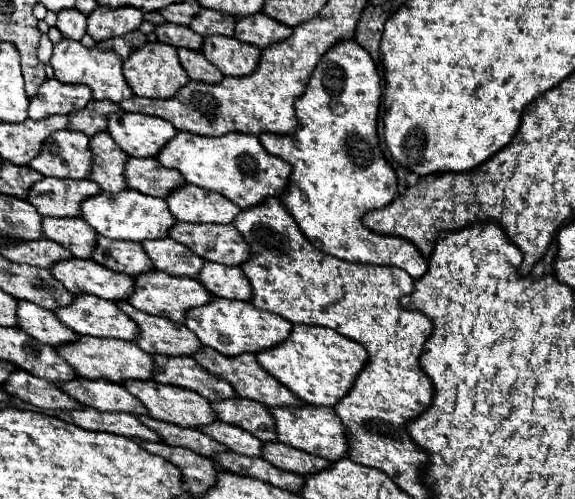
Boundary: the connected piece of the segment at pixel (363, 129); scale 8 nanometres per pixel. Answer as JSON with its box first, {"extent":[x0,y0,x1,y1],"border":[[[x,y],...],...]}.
{"extent":[258,39,426,279],"border":[[[342,39],[328,53],[324,53],[314,73],[310,75],[304,93],[294,101],[298,129],[290,135],[262,133],[258,139],[268,153],[290,163],[292,175],[288,177],[288,187],[280,195],[280,201],[316,249],[352,263],[400,267],[412,279],[420,279],[426,273],[426,259],[420,257],[420,251],[414,245],[404,239],[388,239],[362,225],[364,213],[378,207],[386,207],[396,195],[396,175],[384,159],[382,151],[378,149],[376,121],[380,95],[380,77],[376,73],[376,65],[370,53],[362,45],[358,45],[356,39]]]}

